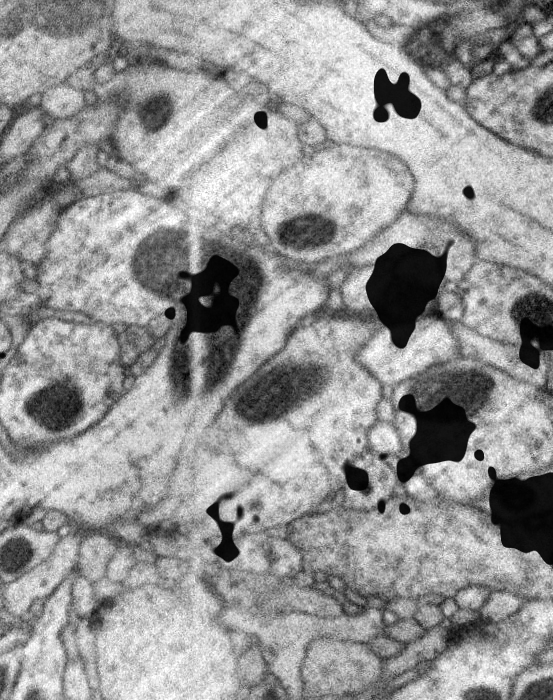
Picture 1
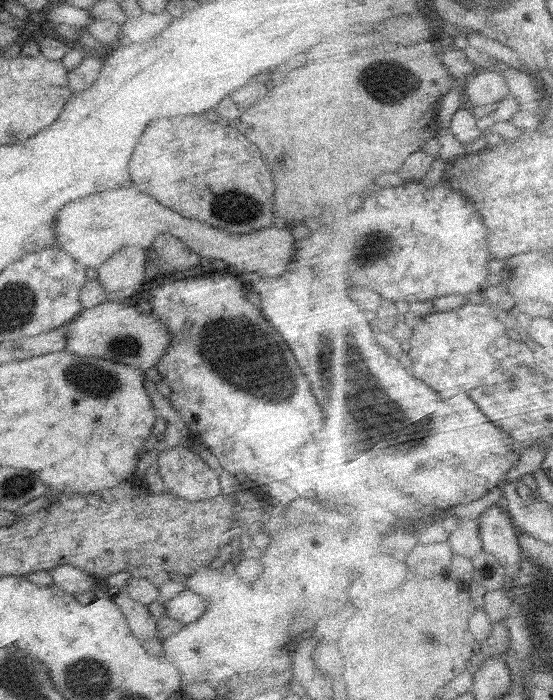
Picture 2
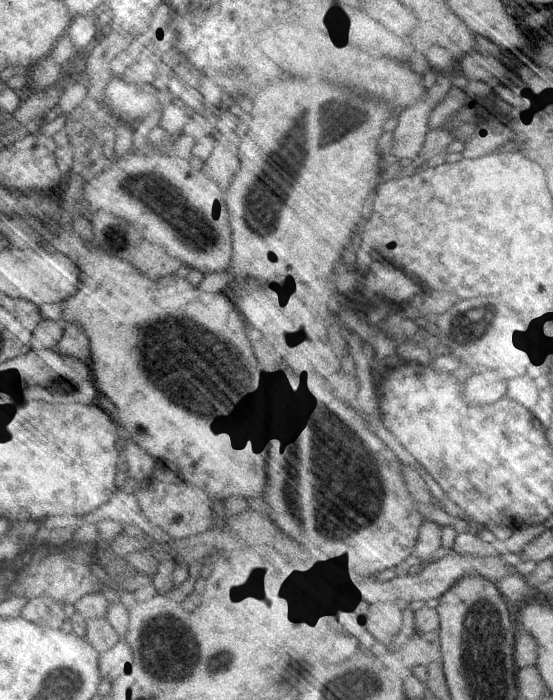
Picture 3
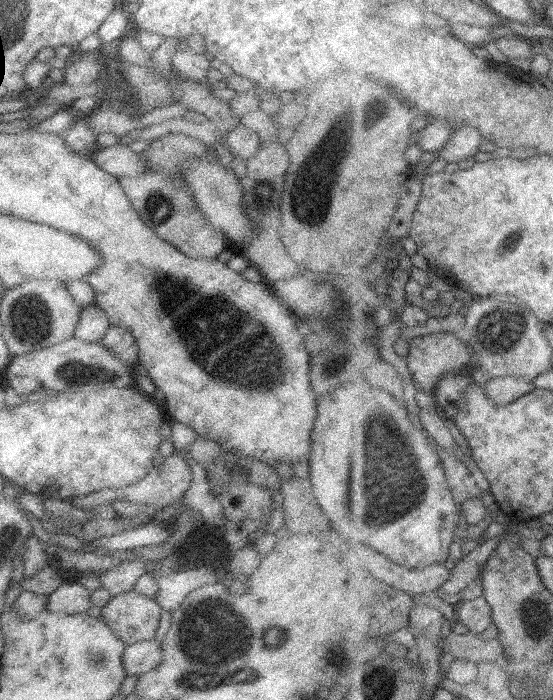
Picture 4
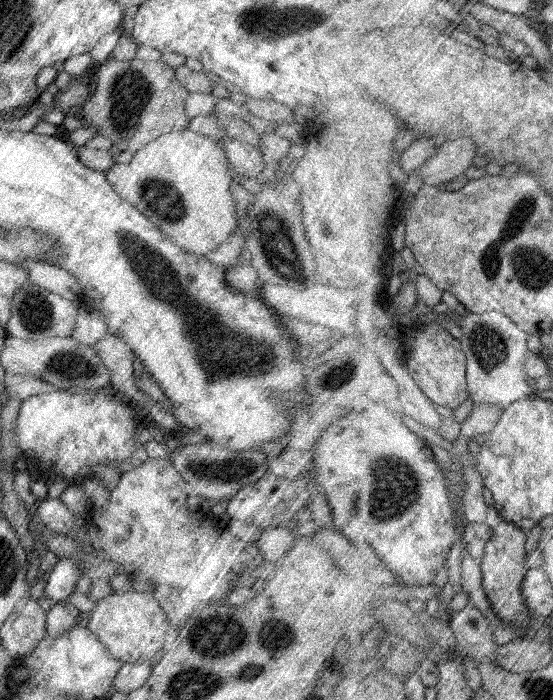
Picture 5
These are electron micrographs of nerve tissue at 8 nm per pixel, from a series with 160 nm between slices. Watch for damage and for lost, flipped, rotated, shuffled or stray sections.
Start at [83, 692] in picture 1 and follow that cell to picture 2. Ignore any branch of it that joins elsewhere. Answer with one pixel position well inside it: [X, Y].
[491, 682]

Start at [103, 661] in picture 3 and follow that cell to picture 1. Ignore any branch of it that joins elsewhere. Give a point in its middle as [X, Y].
[283, 640]

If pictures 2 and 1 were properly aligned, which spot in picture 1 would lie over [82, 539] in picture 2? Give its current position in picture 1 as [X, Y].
[460, 559]

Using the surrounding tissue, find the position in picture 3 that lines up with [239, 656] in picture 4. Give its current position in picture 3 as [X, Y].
[197, 673]

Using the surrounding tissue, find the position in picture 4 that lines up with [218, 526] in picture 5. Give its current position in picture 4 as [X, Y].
[224, 520]

